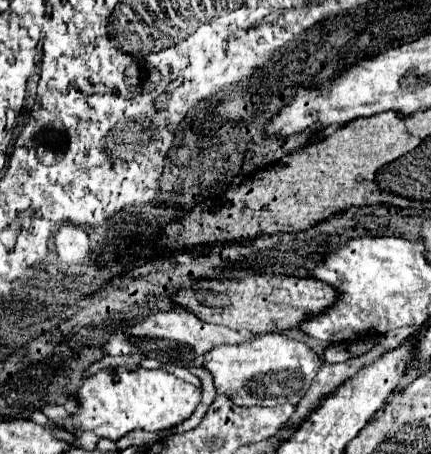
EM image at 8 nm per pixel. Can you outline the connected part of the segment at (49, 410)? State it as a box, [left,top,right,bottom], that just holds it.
[42,405,69,421]

